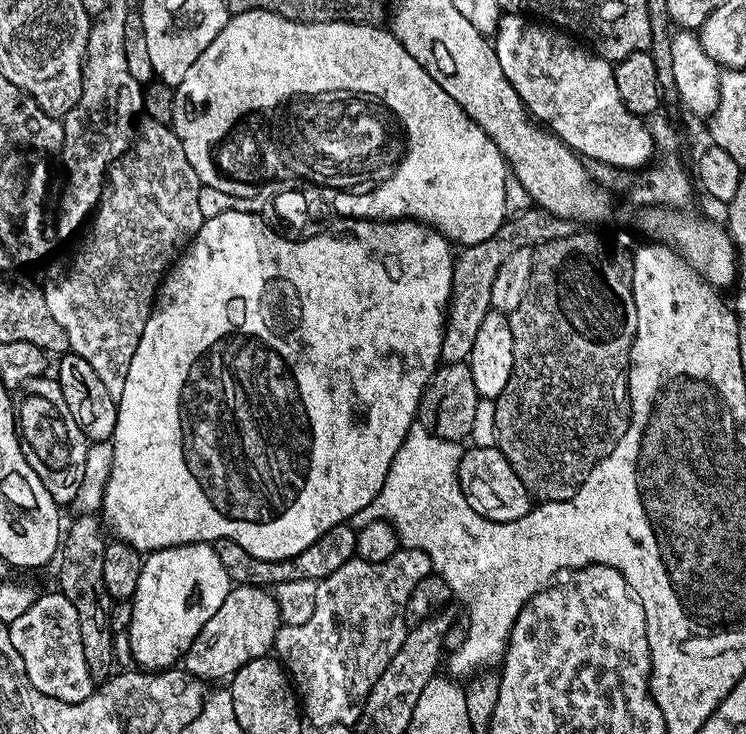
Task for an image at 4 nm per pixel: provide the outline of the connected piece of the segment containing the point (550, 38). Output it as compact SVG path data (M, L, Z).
M520 14L501 15L494 33L494 47L498 62L502 62L502 74L510 78L529 113L573 152L589 161L631 170L651 165L652 154L657 151L651 130L641 117L626 110L626 102L618 94L618 82L614 82L613 61L603 60L587 46L580 54L568 50L571 44L560 42L563 33L555 27L533 22L526 38L522 38L520 26Z

